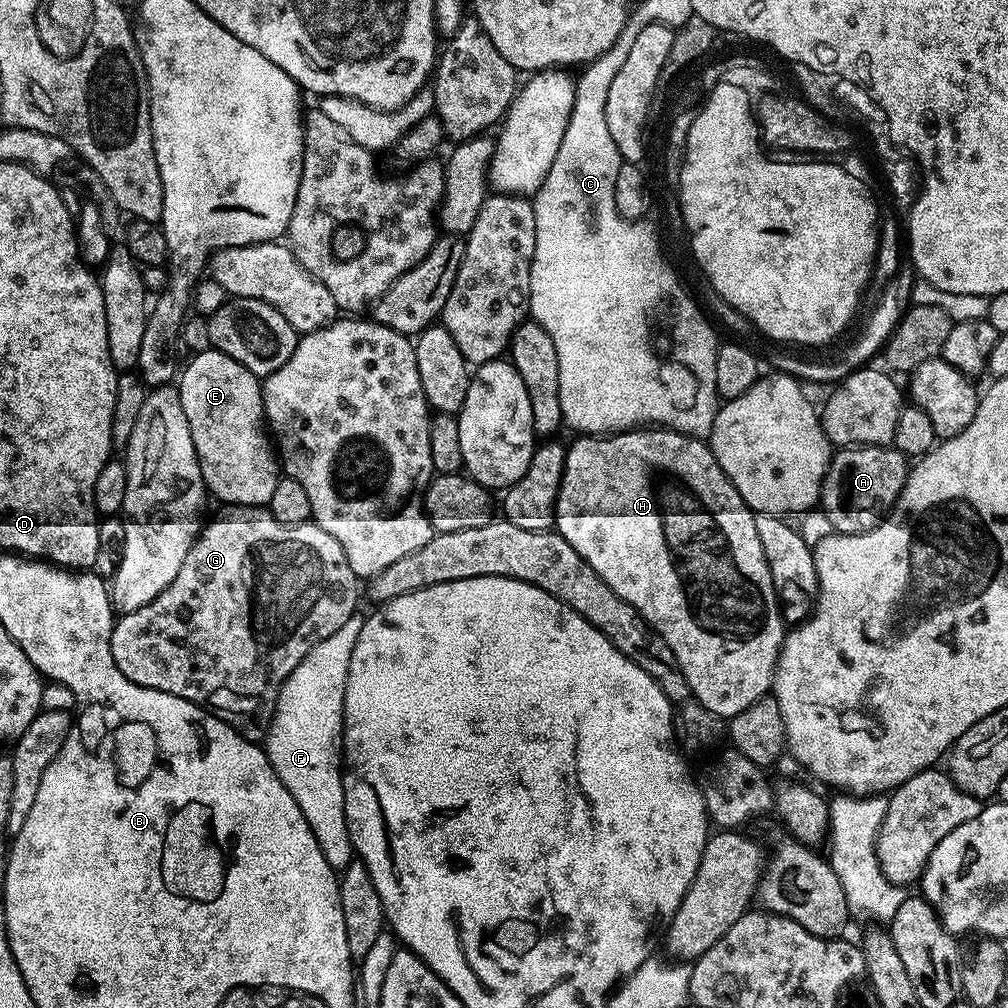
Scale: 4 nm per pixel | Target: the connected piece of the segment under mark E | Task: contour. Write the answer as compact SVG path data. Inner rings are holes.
M211 350L212 352L200 352L188 365L183 365L182 371L179 373L178 391L180 394L180 401L182 402L182 410L186 414L186 422L190 422L190 434L194 438L194 450L200 459L200 469L204 475L204 482L209 493L212 492L220 500L225 500L223 503L228 506L267 506L270 498L274 494L274 486L278 479L278 456L274 451L274 444L271 439L264 437L266 433L266 417L264 414L264 394L262 391L262 380L258 375L248 369L249 365L243 360L235 360L232 356L228 356L225 352L219 350Z

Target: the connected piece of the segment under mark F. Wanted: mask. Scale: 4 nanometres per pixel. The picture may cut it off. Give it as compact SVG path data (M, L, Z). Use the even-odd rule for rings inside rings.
M354 614L330 638L318 642L280 688L276 712L266 732L266 751L280 780L302 810L326 862L340 870L354 856L344 813L344 691L350 654L365 617Z

